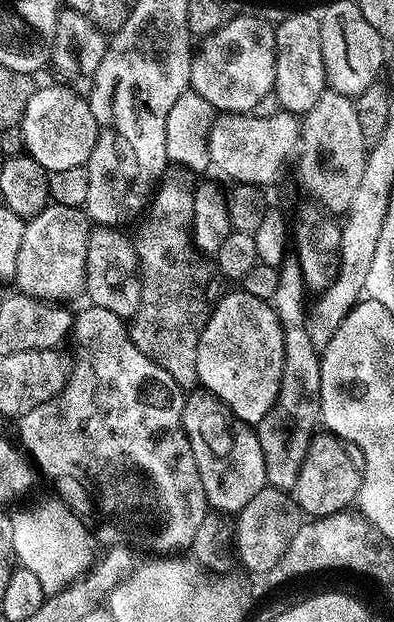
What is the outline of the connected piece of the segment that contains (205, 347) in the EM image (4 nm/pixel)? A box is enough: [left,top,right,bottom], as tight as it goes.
[198,290,283,426]

